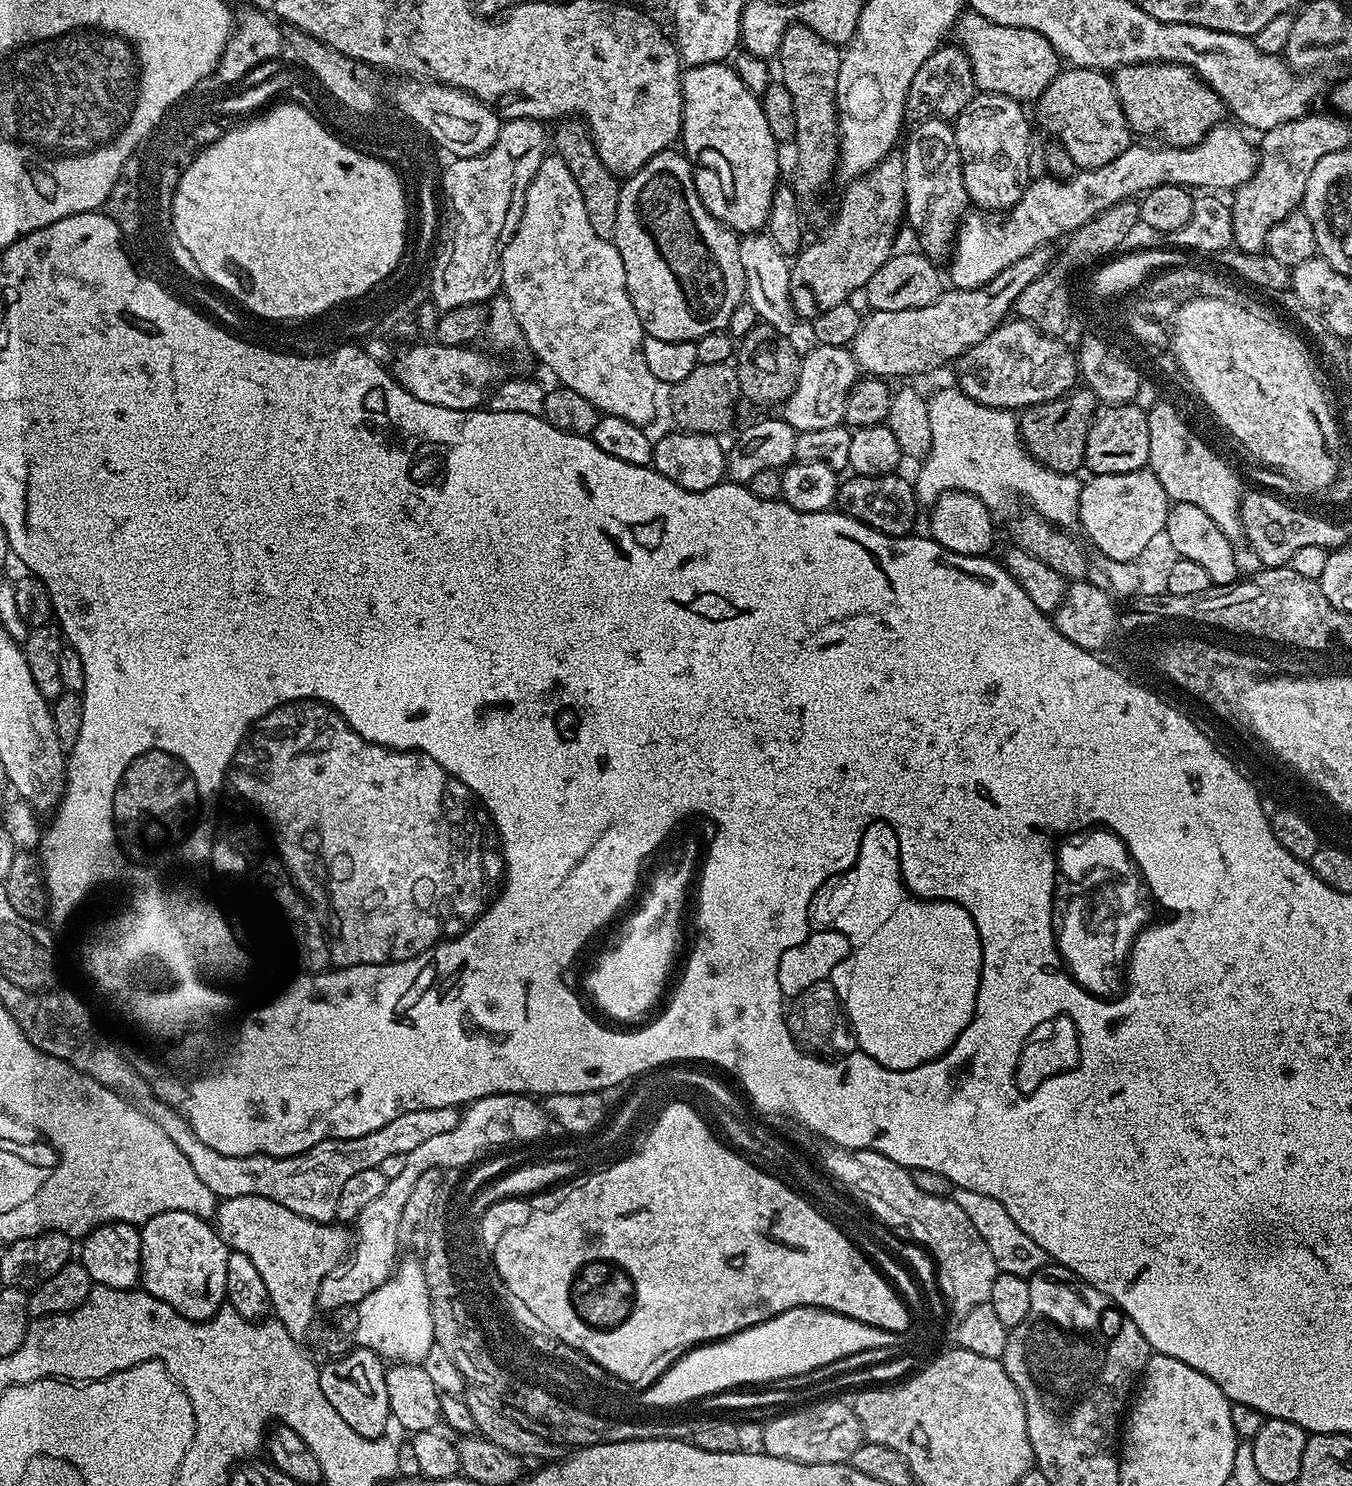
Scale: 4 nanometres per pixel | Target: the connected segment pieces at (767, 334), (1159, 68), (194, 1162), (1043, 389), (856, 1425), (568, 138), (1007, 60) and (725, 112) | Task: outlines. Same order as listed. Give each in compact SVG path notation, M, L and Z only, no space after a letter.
M757 322L754 330L750 330L750 334L746 334L739 341L738 352L739 356L741 352L740 364L737 363L735 365L735 370L738 374L738 382L740 383L740 394L745 401L750 400L754 404L773 404L773 406L779 406L784 403L786 398L790 398L790 394L798 382L802 356L795 352L794 347L790 346L790 342L774 325Z
M1127 64L1115 69L1110 79L1118 94L1122 114L1126 114L1126 122L1137 137L1151 138L1173 148L1189 148L1225 119L1226 105L1223 98L1184 64Z
M144 1096L138 1100L139 1107L147 1116L158 1122L162 1130L166 1130L190 1158L190 1166L194 1166L194 1174L202 1178L202 1183L220 1200L242 1198L243 1196L261 1196L270 1198L270 1202L278 1202L278 1206L286 1206L294 1214L302 1218L310 1218L319 1224L330 1224L336 1220L338 1210L338 1194L342 1194L342 1186L346 1181L359 1174L361 1170L379 1168L382 1161L390 1154L410 1154L410 1150L419 1144L437 1137L441 1133L449 1133L458 1125L460 1108L438 1106L410 1110L398 1114L394 1122L386 1122L382 1130L374 1130L374 1134L362 1134L362 1138L346 1138L345 1140L323 1140L310 1150L297 1156L247 1156L246 1158L230 1158L230 1154L218 1154L218 1150L210 1150L198 1134L190 1127L187 1120L167 1103L155 1100L152 1096Z
M1009 319L960 357L958 387L974 398L974 402L1009 410L1023 410L1032 404L1064 396L1077 387L1078 360L1073 349L1071 352L1068 348L1060 348L1060 342L1057 337L1040 331L1029 320Z
M824 1398L820 1404L812 1404L809 1408L800 1408L797 1412L788 1412L785 1416L773 1415L771 1419L763 1425L762 1434L765 1443L765 1453L774 1458L786 1458L790 1462L802 1462L803 1464L847 1464L852 1459L854 1450L862 1442L860 1423L856 1417L856 1411L851 1403L845 1402L840 1398Z
M564 118L555 125L556 133L550 136L550 144L555 155L566 162L570 174L574 174L574 182L578 182L578 190L582 190L582 203L586 206L586 218L590 218L590 226L594 234L605 238L615 237L618 222L618 198L621 181L616 173L611 172L598 158L598 150L594 146L588 126L579 118Z
M971 10L961 13L954 36L970 58L979 91L1000 93L1021 102L1034 102L1062 70L1062 58L1042 34L1022 27L998 26Z
M727 63L703 64L702 66L688 68L687 71L683 73L680 81L680 89L682 90L682 98L684 99L684 126L682 129L683 151L693 165L699 166L699 164L701 164L706 171L713 172L720 180L732 179L732 188L728 184L703 185L702 195L704 197L704 204L710 210L710 214L717 216L719 220L721 220L723 224L727 224L733 232L737 234L759 233L761 229L767 225L768 215L770 214L770 202L774 198L774 190L777 184L781 183L782 176L780 176L780 156L776 153L778 141L774 138L774 134L770 134L770 126L766 126L766 114L762 110L757 93L746 90L746 86L742 86L742 78L738 78L735 67L729 66Z

